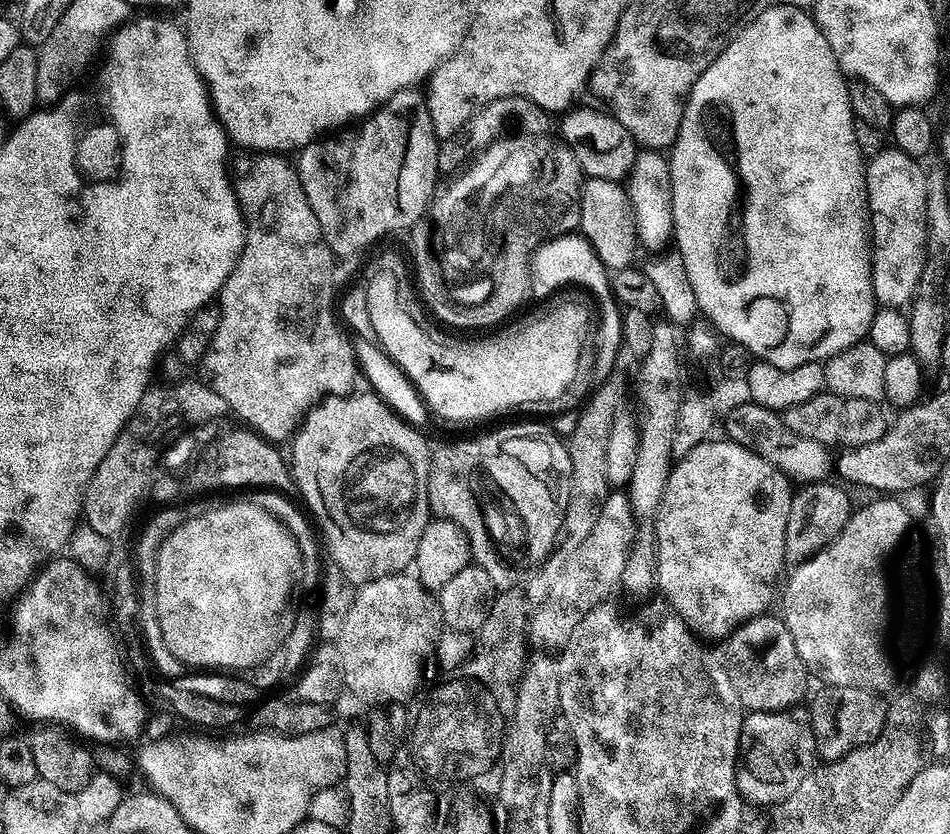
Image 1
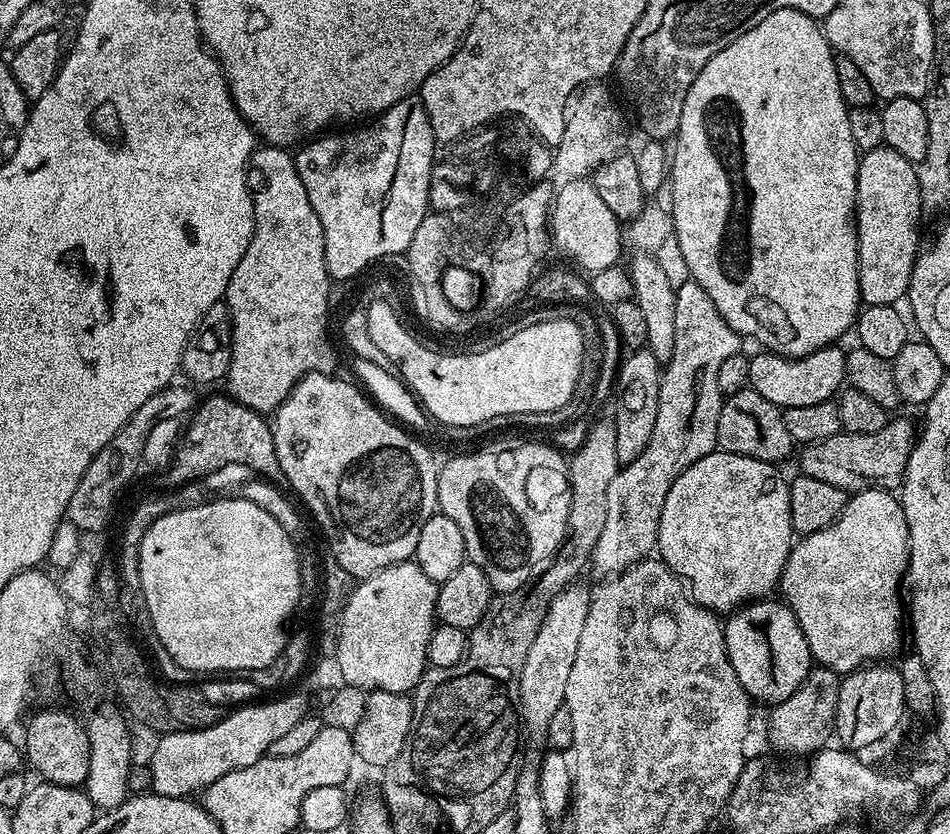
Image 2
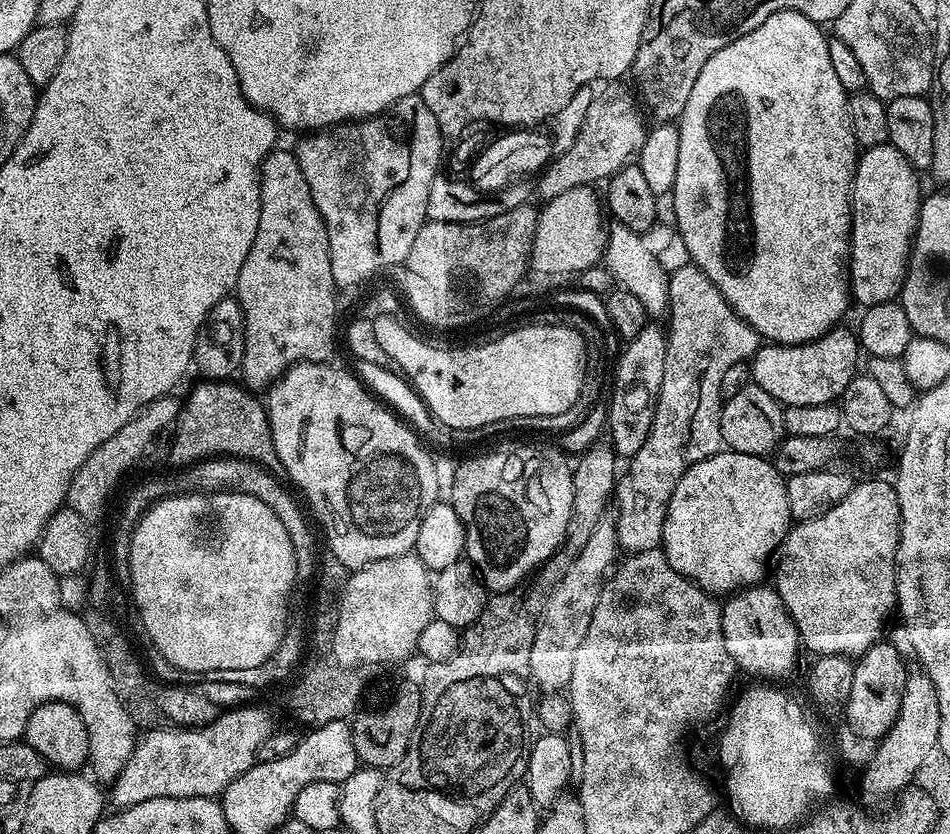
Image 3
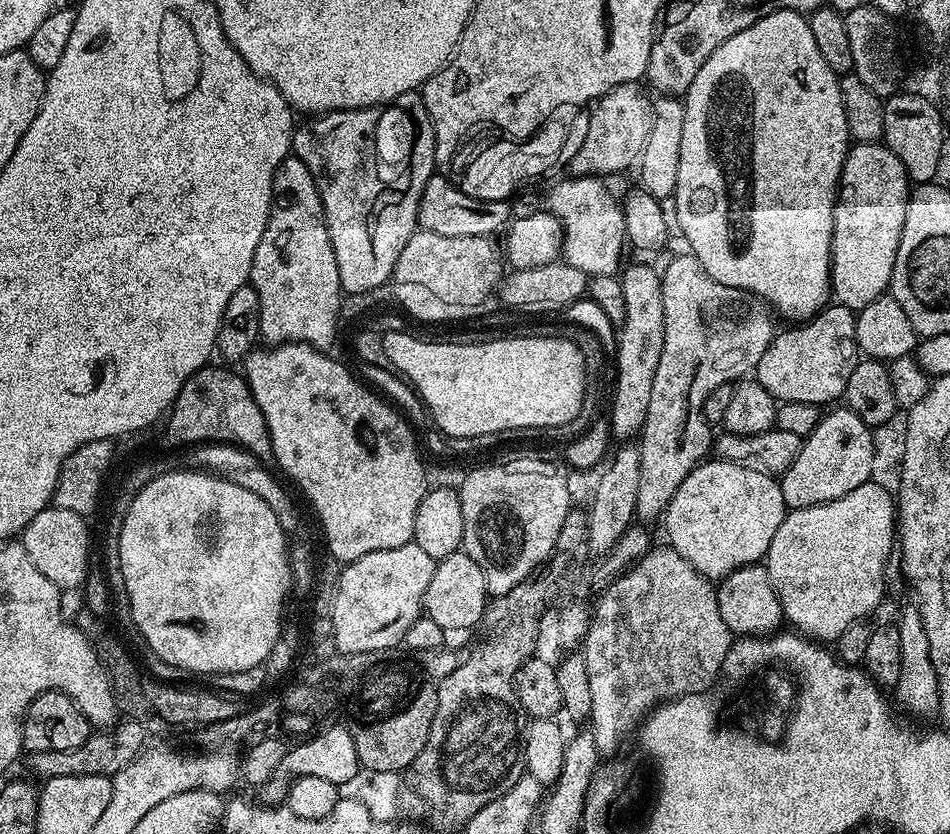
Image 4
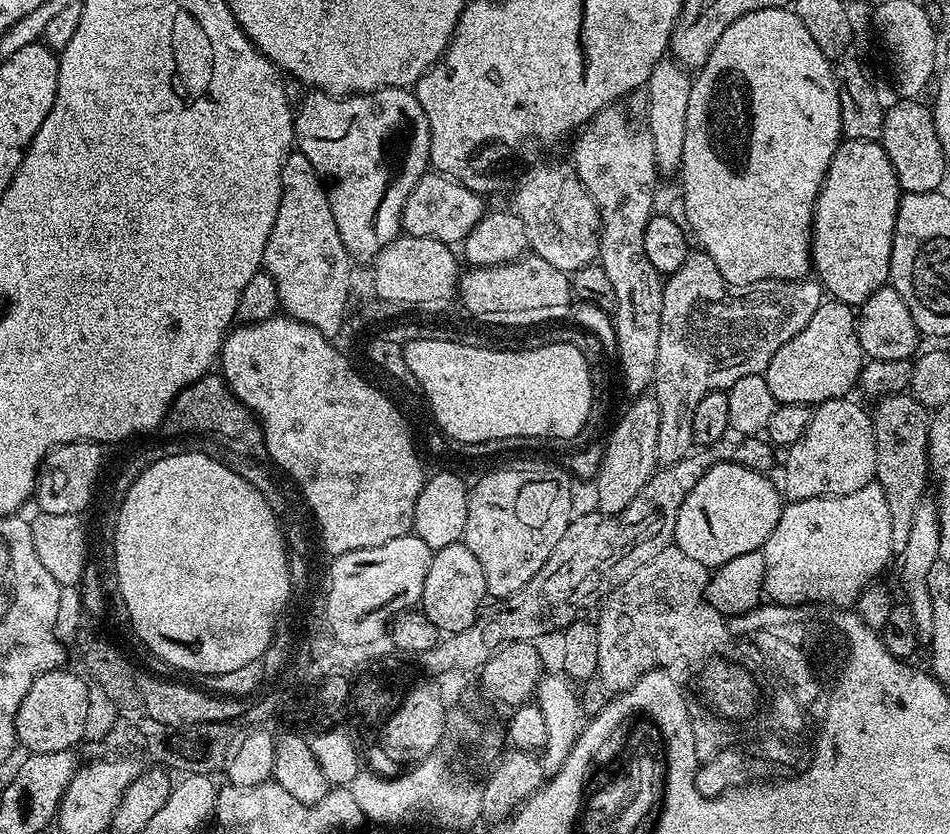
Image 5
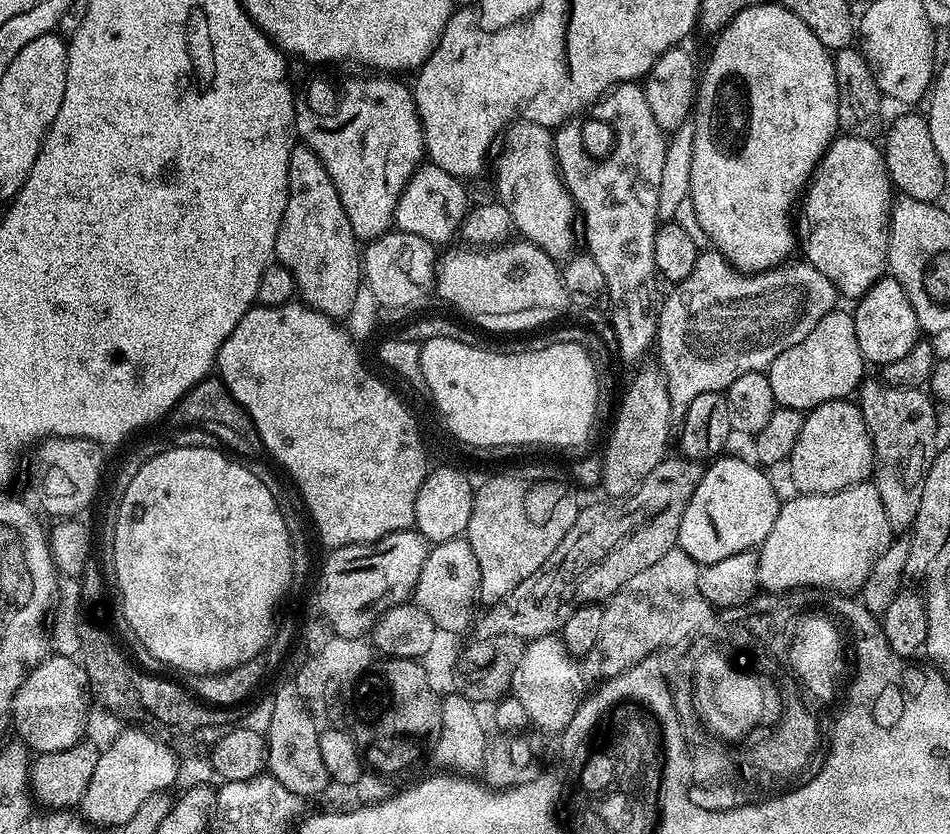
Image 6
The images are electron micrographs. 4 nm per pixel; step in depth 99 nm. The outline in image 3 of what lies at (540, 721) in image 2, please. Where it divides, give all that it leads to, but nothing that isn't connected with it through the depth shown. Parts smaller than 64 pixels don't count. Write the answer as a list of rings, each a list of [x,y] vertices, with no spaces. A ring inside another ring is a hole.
[[[600,519],[598,526],[594,526],[594,534],[590,534],[590,539],[587,540],[586,546],[582,546],[578,558],[574,558],[570,570],[566,570],[562,582],[558,582],[558,586],[554,586],[554,590],[548,593],[540,620],[536,624],[534,646],[530,646],[530,666],[528,667],[530,676],[533,676],[538,683],[545,684],[543,686],[545,689],[567,689],[570,674],[574,674],[574,654],[578,654],[578,646],[582,646],[582,638],[586,638],[586,630],[590,630],[590,618],[594,618],[594,606],[598,606],[598,598],[604,589],[606,577],[617,563],[616,552],[618,553],[617,525],[611,519]]]

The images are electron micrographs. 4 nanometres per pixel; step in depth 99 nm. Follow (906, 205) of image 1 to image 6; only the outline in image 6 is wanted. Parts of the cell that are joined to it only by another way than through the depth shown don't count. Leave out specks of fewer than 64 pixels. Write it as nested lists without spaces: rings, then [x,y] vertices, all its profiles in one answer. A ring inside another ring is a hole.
[[[843,134],[824,151],[798,208],[798,240],[804,244],[803,259],[813,264],[836,287],[841,297],[859,301],[885,275],[888,267],[888,220],[892,216],[894,185],[888,177],[879,143]]]

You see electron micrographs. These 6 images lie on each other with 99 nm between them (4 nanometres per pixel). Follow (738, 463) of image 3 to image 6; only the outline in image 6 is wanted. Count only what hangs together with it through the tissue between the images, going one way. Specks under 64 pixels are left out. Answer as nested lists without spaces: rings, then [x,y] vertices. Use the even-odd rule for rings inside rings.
[[[721,455],[703,469],[698,486],[682,514],[678,546],[701,566],[722,562],[722,558],[730,558],[730,554],[742,554],[763,544],[770,534],[770,526],[774,526],[774,518],[778,518],[782,503],[781,497],[776,497],[776,488],[763,467],[757,466],[751,459],[739,460],[728,455]]]

